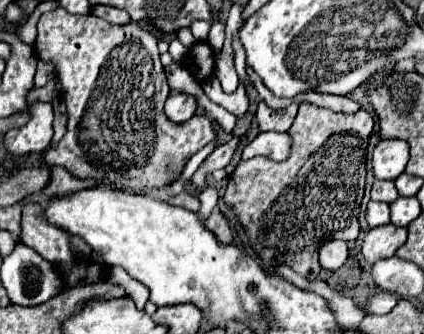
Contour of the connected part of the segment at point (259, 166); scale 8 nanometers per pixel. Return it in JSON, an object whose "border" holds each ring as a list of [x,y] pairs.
{"border":[[[301,103],[293,125],[287,129],[291,135],[291,153],[285,161],[271,161],[255,157],[241,161],[233,175],[229,175],[223,201],[233,209],[245,229],[245,237],[265,265],[289,265],[307,281],[317,279],[321,267],[317,253],[327,239],[357,239],[359,235],[359,205],[365,191],[365,155],[369,135],[373,131],[373,117],[359,109],[357,113],[335,113],[311,103]]]}

